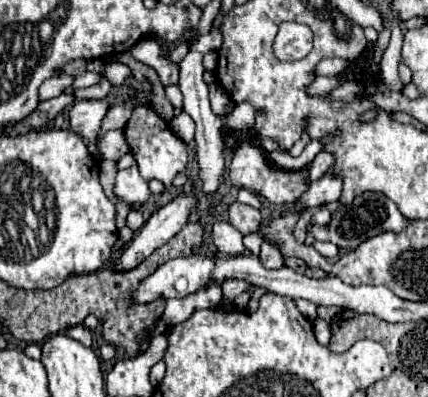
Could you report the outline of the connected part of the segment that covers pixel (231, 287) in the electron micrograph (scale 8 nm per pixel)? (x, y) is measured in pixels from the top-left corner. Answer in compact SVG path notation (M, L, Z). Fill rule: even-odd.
M228 279L225 280L221 286L223 296L233 301L235 297L243 293L244 291L251 289L255 291L257 286L248 283L245 280Z

